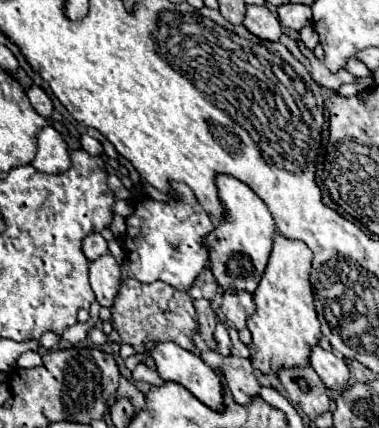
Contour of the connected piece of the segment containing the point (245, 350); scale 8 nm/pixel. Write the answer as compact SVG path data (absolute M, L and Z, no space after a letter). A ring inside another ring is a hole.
M229 328L229 335L232 342L232 355L250 358L250 348L239 339L239 333L235 328Z

